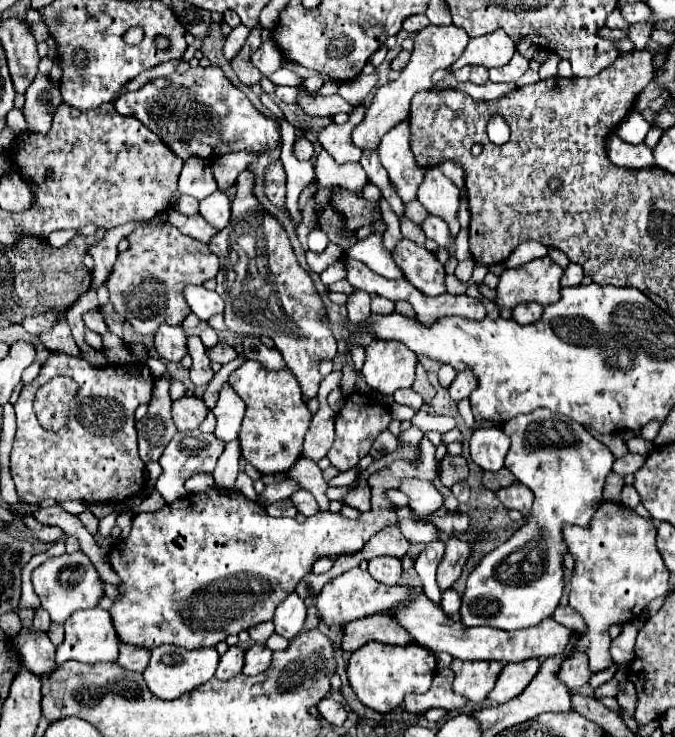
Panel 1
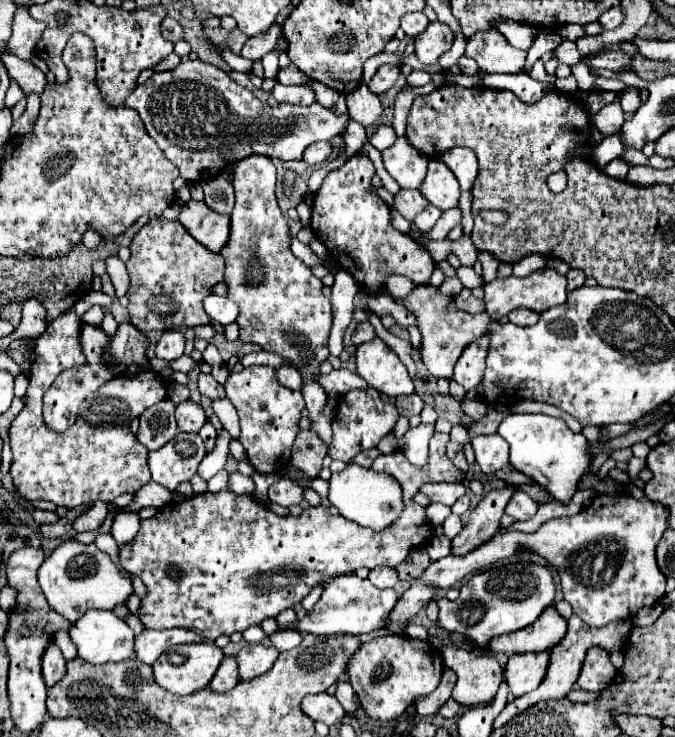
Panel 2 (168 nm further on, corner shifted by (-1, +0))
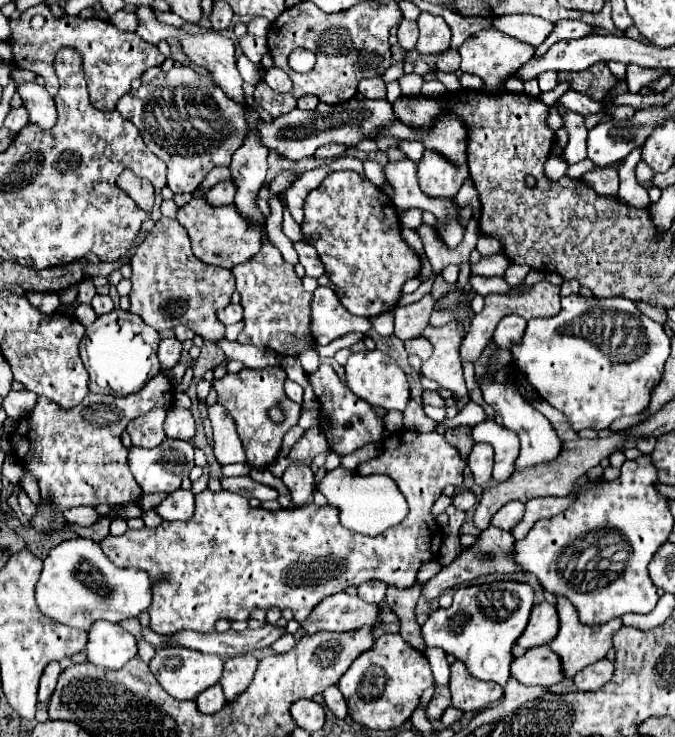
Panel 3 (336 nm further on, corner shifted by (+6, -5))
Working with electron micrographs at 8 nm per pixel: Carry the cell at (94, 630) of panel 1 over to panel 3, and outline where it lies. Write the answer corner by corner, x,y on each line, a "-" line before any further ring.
96,621
88,633
88,645
84,653
92,665
104,669
122,669
138,655
138,647
134,635
120,625
110,621

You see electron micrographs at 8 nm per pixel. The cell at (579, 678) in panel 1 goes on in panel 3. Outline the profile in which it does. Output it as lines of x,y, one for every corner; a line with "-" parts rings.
600,659
588,667
584,667
582,671
578,671
574,675
574,683
576,689
580,691
596,691
600,689
604,683
608,683
614,675
614,663
608,659

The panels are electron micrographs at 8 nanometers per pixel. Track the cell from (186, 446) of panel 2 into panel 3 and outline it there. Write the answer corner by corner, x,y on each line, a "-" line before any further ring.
164,439
154,449
132,445
128,453
128,465
136,483
144,493
172,493
180,489
182,479
186,479
194,467
194,447
188,441
178,441
178,439

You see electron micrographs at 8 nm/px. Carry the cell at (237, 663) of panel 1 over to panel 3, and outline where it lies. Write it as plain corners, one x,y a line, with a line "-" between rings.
214,685
212,689
206,689
206,691
200,693
194,701
196,701
198,711
200,711
200,713
206,713
206,715
214,715
214,713
218,713
218,711
226,705
220,685

